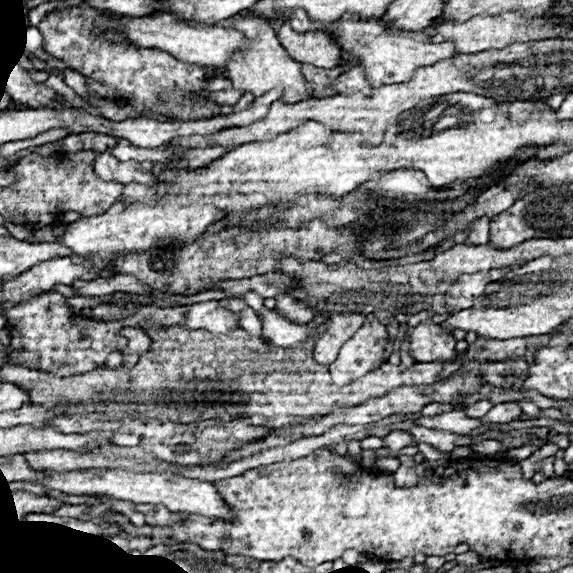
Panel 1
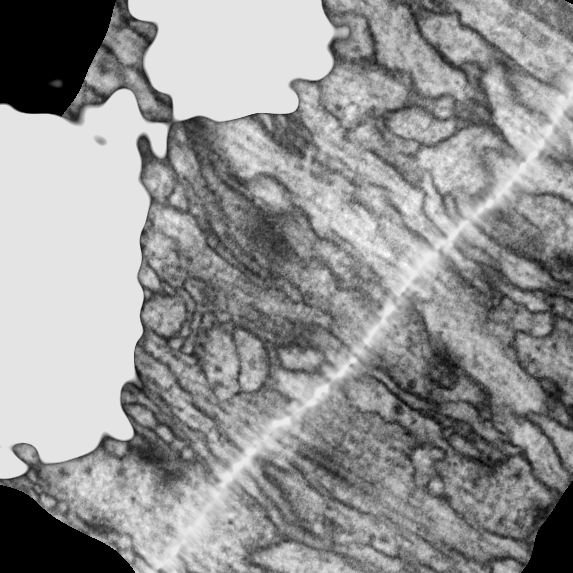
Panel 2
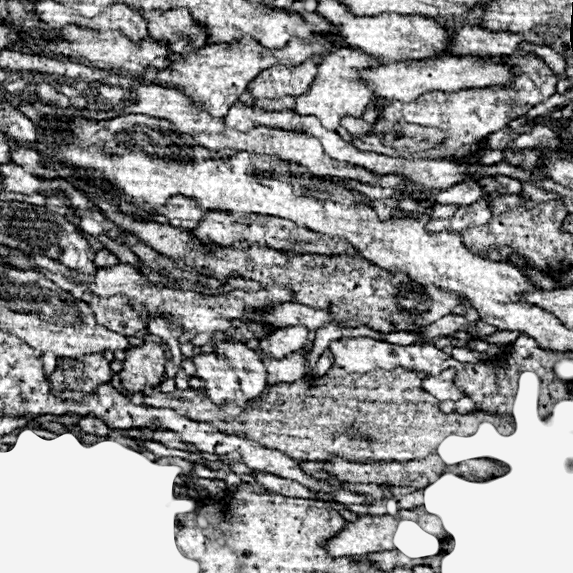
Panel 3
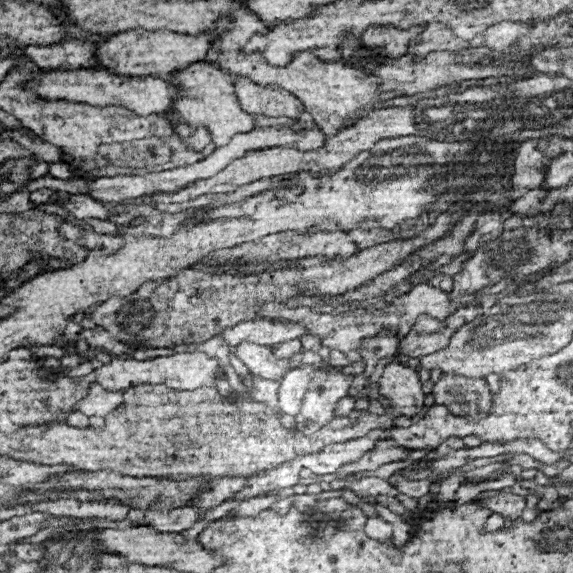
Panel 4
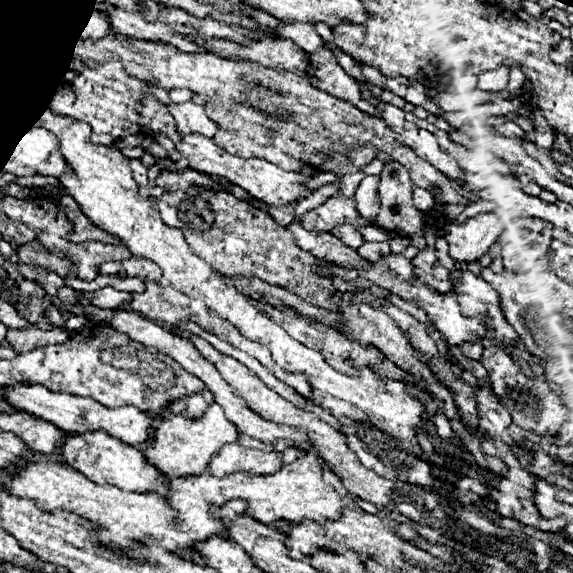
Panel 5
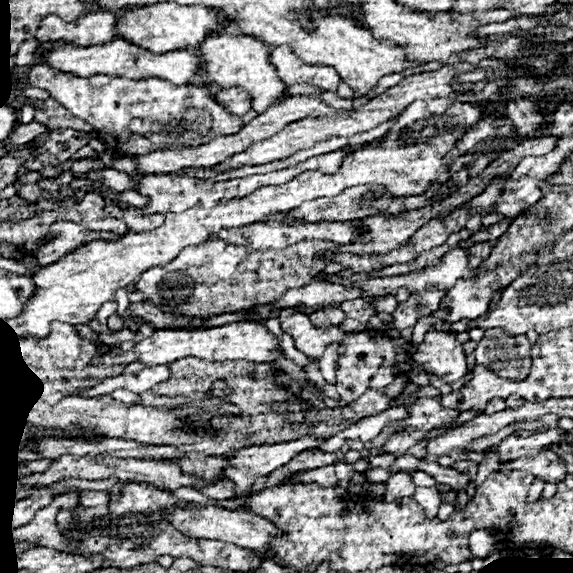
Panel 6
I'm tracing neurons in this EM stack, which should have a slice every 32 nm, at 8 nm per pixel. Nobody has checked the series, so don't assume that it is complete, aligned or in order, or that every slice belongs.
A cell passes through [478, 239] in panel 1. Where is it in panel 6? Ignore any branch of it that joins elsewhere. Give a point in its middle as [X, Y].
[476, 254]

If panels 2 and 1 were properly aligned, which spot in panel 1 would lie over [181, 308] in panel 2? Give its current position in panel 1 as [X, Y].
[421, 327]

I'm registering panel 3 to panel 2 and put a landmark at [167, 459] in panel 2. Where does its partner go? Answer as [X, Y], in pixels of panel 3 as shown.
[215, 492]

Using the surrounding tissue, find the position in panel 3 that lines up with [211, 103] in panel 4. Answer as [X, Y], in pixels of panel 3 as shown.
[339, 87]

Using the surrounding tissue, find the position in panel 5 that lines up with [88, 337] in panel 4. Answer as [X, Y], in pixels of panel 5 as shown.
[159, 177]

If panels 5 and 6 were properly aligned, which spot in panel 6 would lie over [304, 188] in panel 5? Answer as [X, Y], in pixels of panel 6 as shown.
[269, 347]

